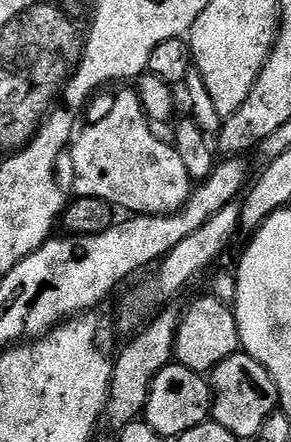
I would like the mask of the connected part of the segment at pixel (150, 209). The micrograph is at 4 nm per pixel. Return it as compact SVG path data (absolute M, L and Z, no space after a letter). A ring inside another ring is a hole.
M138 91L119 92L111 109L96 124L74 137L69 156L71 152L76 197L103 199L116 209L124 208L124 213L141 216L167 216L185 206L193 187L189 170L185 170L175 147L155 137L155 128L148 120Z

